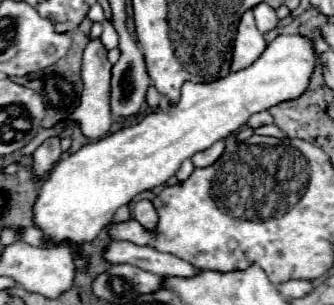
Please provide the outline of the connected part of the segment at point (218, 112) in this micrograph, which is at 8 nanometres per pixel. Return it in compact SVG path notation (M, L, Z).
M280 35L246 69L230 73L210 83L184 83L182 97L176 105L172 103L164 111L154 111L146 115L140 123L132 127L124 127L98 141L92 141L84 145L78 153L72 153L60 159L56 167L50 171L48 181L44 181L44 185L38 191L38 199L34 203L34 227L38 227L42 231L42 239L52 245L68 243L72 247L80 247L84 243L94 241L98 233L108 223L112 223L112 217L118 207L128 205L138 193L146 189L164 185L170 177L176 175L184 159L192 157L198 151L208 149L212 143L238 131L238 127L242 127L250 119L250 115L266 111L274 107L276 103L300 97L308 89L316 59L318 59L318 53L312 49L312 43L306 37Z

